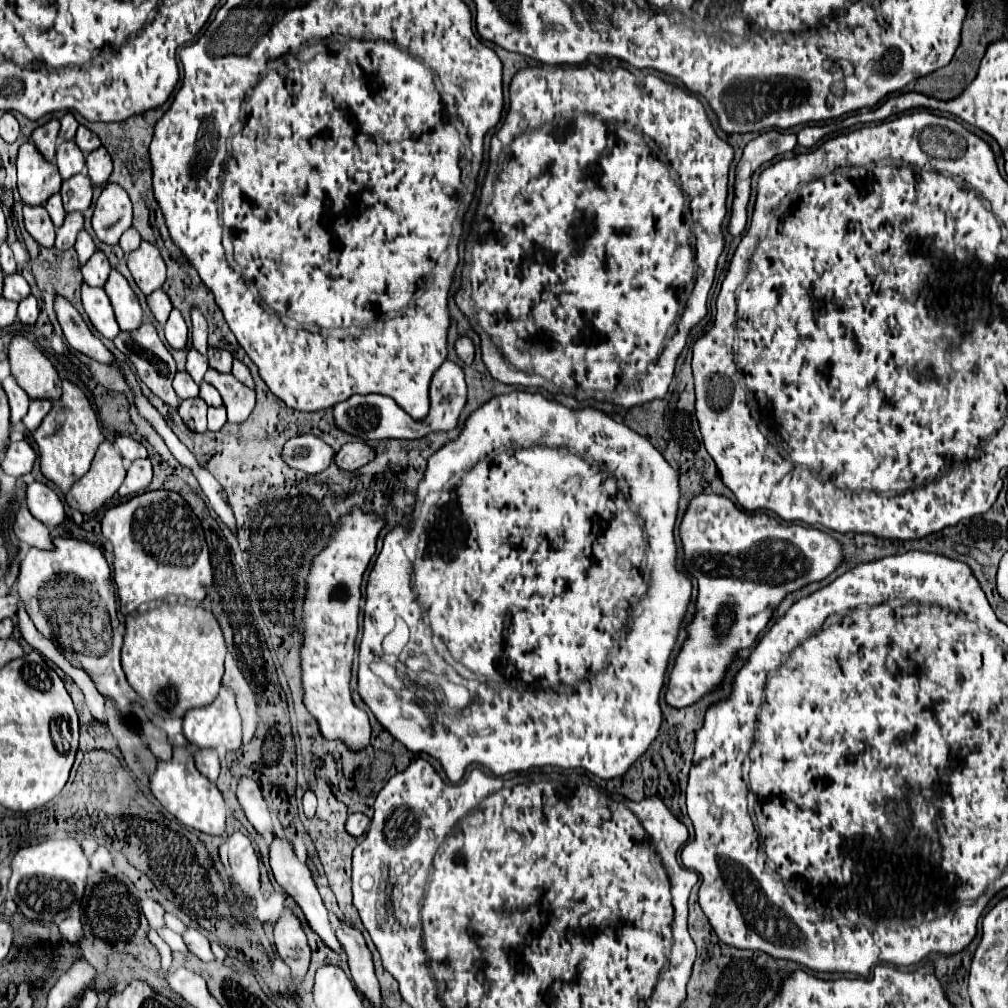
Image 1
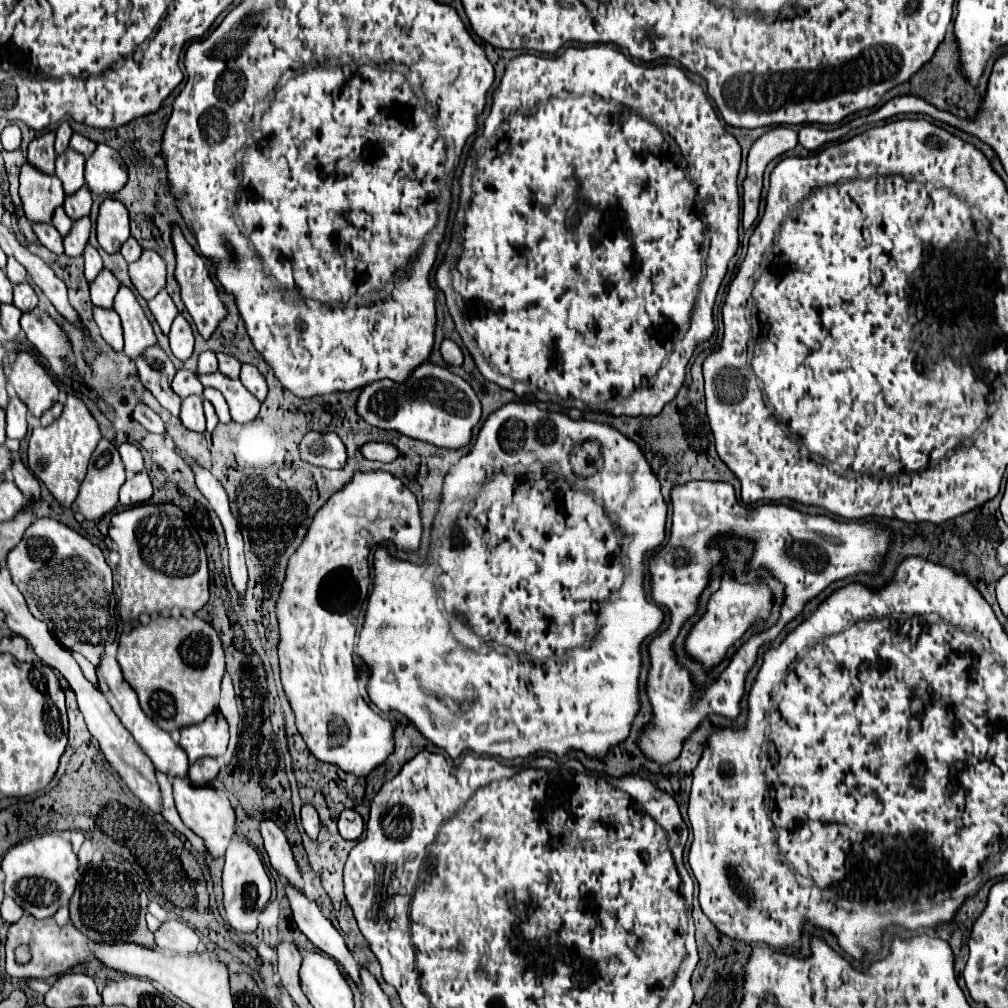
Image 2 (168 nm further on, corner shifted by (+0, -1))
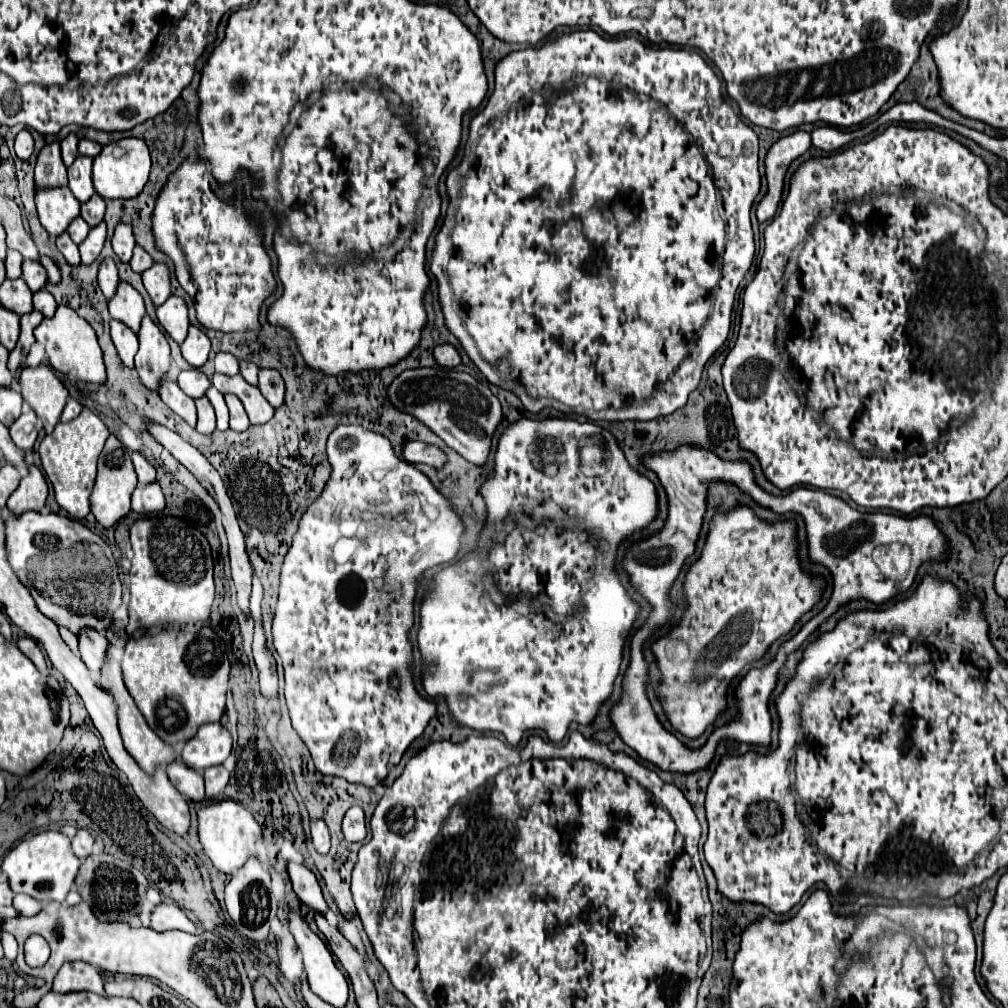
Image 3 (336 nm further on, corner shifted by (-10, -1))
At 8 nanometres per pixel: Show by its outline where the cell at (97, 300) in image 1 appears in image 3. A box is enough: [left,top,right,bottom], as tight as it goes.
[111,320,137,368]

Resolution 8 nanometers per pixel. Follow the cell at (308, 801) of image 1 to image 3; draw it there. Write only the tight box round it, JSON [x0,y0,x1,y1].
[311,820,329,856]

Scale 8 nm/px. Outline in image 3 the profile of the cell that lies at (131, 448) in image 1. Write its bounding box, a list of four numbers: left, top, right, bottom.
[131,452,155,484]

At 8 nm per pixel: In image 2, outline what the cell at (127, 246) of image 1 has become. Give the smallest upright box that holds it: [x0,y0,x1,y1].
[121,236,141,262]

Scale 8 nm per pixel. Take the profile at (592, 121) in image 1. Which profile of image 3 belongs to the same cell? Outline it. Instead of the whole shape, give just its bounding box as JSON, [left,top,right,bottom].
[429,30,761,420]

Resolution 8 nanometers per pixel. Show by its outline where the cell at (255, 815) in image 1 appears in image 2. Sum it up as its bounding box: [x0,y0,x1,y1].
[259,820,303,888]

